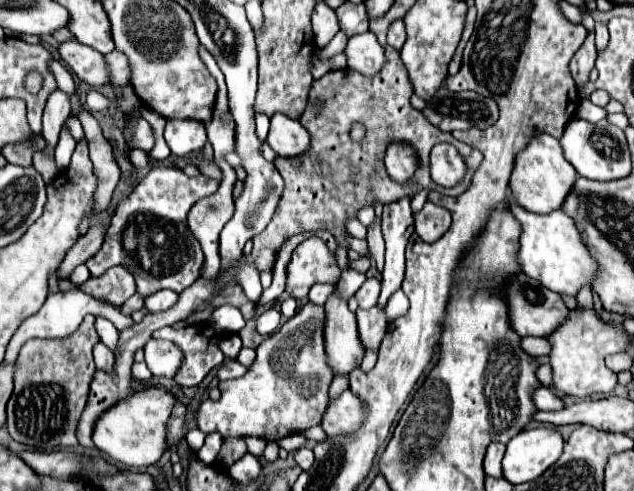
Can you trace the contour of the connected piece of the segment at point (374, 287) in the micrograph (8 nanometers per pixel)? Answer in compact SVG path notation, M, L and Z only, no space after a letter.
M366 279L364 285L356 291L356 299L358 299L358 305L360 309L370 309L378 303L378 297L380 297L380 289L382 289L382 283L380 279Z

